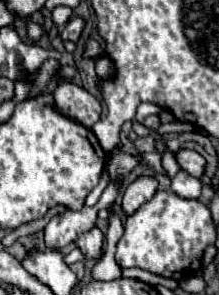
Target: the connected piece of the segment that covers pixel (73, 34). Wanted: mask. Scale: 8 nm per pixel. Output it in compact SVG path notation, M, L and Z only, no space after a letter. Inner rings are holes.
M72 17L68 23L66 23L66 29L62 31L62 39L70 39L70 41L78 41L80 35L82 35L82 29L84 29L84 19L82 17Z

